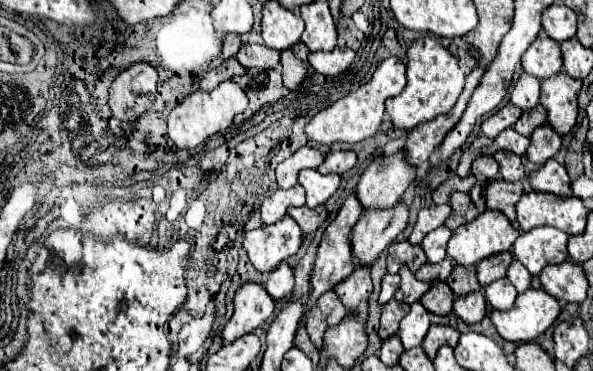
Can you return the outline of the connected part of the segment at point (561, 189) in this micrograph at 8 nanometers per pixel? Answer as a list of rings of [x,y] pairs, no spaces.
[[[547,160],[537,172],[531,174],[531,186],[537,192],[551,192],[557,196],[573,196],[571,192],[571,178],[563,164],[557,160]]]

